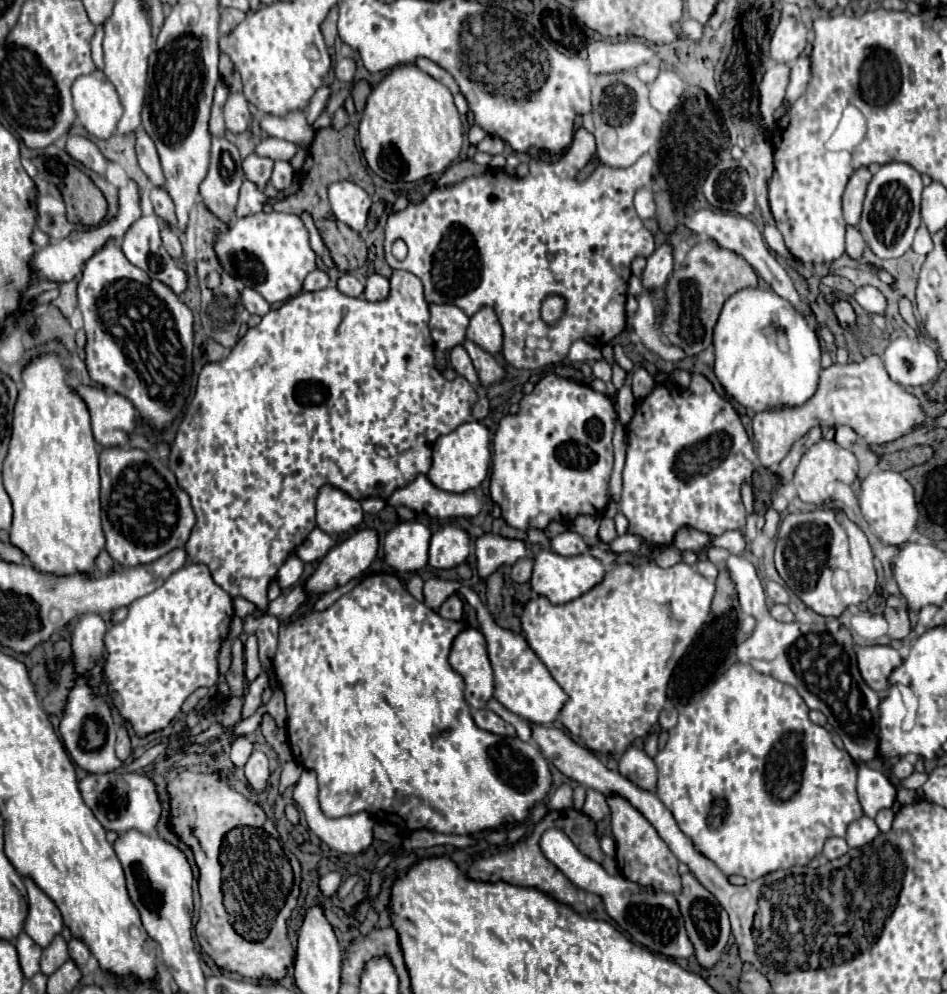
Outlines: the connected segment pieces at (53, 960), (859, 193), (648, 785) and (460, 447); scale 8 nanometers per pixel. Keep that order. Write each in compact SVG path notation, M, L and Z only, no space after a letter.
M56 936L56 938L52 940L52 944L42 950L42 962L40 962L42 974L50 976L50 974L56 972L68 958L70 958L70 956L68 956L68 946L66 946L64 938L62 938L62 936Z
M862 166L850 176L846 184L846 190L842 196L842 210L844 210L844 220L850 226L858 224L858 216L862 212L862 200L866 196L866 184L870 182L870 176L872 176L870 170Z
M630 746L622 758L620 758L620 774L624 778L628 778L630 782L634 782L638 788L648 790L648 792L656 792L656 778L658 778L658 770L654 760L636 746Z
M466 422L458 426L454 432L440 436L434 442L434 452L432 452L432 468L428 472L428 478L434 486L446 492L468 492L478 488L484 478L488 476L490 468L490 432L484 424L480 422Z

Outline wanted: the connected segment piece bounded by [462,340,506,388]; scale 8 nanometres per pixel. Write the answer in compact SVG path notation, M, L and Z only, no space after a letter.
M464 340L462 346L468 350L474 366L476 366L478 380L480 380L480 384L482 384L484 388L486 388L486 386L492 386L492 384L496 384L496 382L500 382L500 380L504 378L506 372L504 372L504 368L494 360L492 354L488 354L486 350L482 350L480 346L476 346L476 344L470 342L470 340Z

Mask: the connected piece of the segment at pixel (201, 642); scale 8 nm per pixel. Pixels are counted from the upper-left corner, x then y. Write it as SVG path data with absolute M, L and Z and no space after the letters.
M188 562L160 588L134 600L126 620L106 632L108 688L114 706L130 720L140 738L166 728L196 688L218 682L216 658L220 640L230 632L232 616L230 594L212 580L204 564Z

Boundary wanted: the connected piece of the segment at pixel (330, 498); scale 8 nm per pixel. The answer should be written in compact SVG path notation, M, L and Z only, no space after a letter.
M332 486L320 490L316 498L316 524L326 534L344 534L356 528L362 518L364 512L358 500Z

